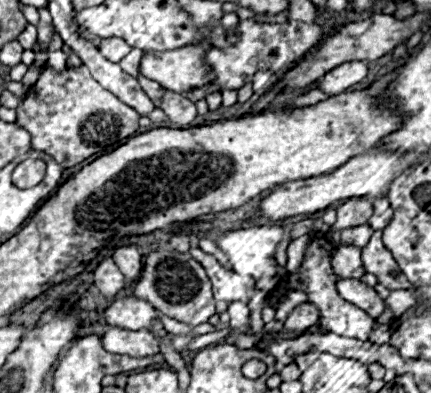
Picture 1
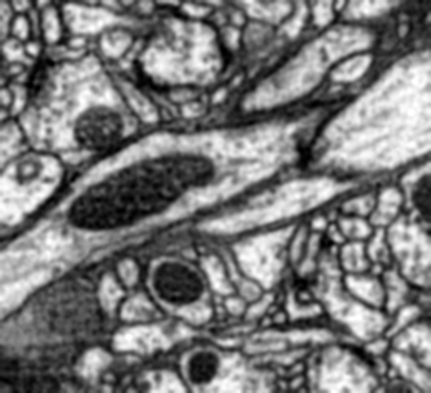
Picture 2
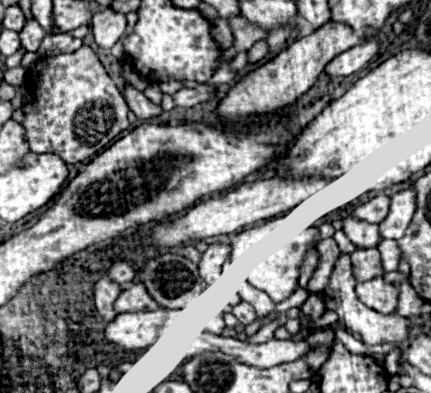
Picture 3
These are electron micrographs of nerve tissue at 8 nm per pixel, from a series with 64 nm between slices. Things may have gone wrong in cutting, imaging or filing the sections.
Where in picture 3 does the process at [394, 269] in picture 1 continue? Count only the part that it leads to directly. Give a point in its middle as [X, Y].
[390, 252]

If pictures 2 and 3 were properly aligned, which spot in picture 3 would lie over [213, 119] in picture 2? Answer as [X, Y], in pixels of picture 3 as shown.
[204, 109]

